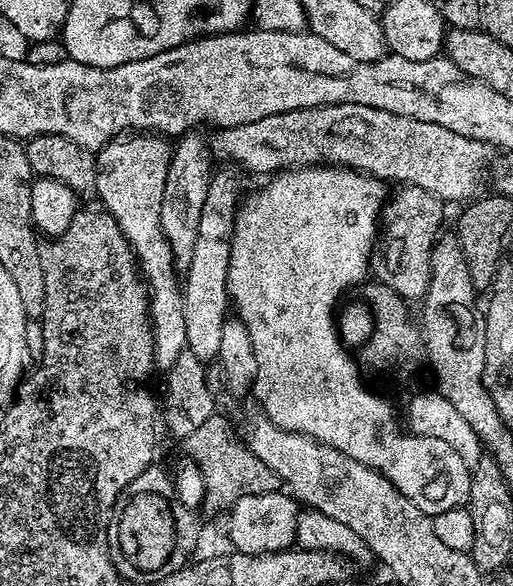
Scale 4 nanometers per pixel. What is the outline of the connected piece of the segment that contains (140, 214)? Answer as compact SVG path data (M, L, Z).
M132 133L107 143L96 157L96 189L103 210L110 212L122 229L126 241L136 254L140 274L148 288L148 317L152 321L156 367L167 369L186 350L186 317L182 317L181 280L178 278L174 253L162 233L162 189L172 160L167 138L156 133Z

